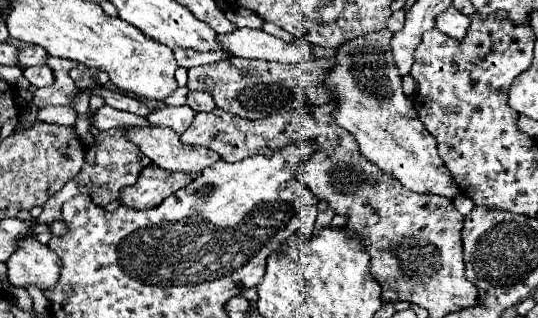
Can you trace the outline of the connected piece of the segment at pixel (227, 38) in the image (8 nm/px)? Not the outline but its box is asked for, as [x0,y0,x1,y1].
[220,29,316,65]

